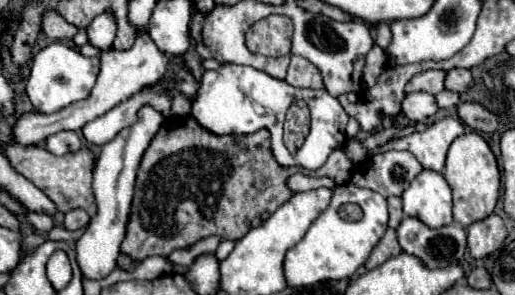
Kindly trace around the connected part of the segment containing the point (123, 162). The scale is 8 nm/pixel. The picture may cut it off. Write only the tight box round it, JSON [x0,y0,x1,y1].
[77,107,163,279]

